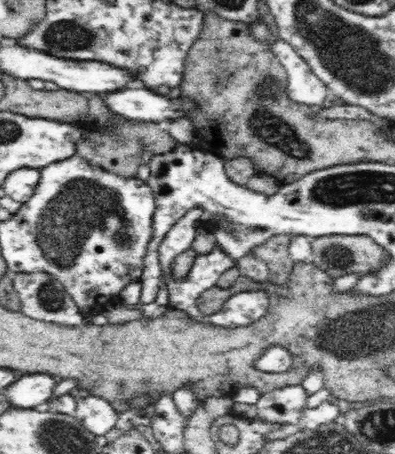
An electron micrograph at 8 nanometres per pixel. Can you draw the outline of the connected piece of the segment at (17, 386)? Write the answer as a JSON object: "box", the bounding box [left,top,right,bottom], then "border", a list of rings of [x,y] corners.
{"box":[5,374,56,409],"border":[[[28,374],[16,380],[5,394],[11,406],[25,409],[42,408],[52,399],[56,390],[56,380],[48,374]]]}

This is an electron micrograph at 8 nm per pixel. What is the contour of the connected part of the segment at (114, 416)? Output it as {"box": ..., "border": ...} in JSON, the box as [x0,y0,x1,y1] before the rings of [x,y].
{"box":[74,395,119,436],"border":[[[92,395],[77,399],[74,416],[84,429],[97,436],[115,428],[119,418],[117,410],[106,399]]]}

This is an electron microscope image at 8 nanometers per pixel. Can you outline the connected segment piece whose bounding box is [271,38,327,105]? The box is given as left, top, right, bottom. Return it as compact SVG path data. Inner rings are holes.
M277 38L271 49L280 64L286 69L287 97L303 105L324 104L327 86L312 72L293 46Z

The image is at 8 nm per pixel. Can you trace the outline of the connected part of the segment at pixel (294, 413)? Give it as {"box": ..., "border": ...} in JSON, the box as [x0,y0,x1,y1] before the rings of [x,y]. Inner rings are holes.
{"box":[256,385,308,426],"border":[[[286,385],[282,388],[262,393],[258,401],[256,420],[264,420],[275,426],[291,426],[298,424],[300,415],[306,409],[308,395],[302,385]]]}

